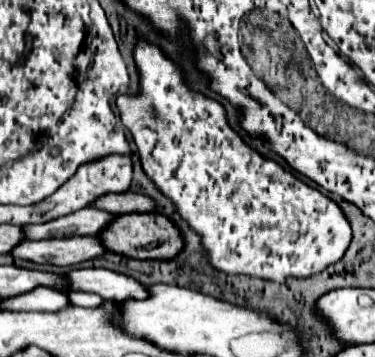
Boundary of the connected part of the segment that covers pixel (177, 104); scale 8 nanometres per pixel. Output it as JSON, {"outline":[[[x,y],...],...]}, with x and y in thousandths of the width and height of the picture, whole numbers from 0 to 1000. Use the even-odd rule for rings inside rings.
{"outline":[[[368,118],[363,140],[357,140],[357,168],[363,168],[363,185],[373,196],[373,263],[368,269],[320,269],[309,280],[315,291],[315,308],[320,308],[320,331],[325,331],[325,347],[352,370],[357,381],[357,398],[368,409],[368,431],[373,431],[373,454],[379,454],[379,471],[384,482],[416,504],[419,527],[427,527],[448,555],[459,555],[459,566],[475,577],[475,594],[485,599],[485,611],[539,661],[539,683],[544,683],[544,700],[555,706],[555,723],[560,723],[560,739],[592,762],[608,762],[608,768],[661,768],[661,773],[677,773],[677,779],[704,779],[704,784],[757,784],[763,773],[789,773],[789,779],[821,779],[821,773],[837,773],[837,768],[853,768],[869,745],[901,734],[912,717],[917,717],[917,700],[928,695],[928,678],[939,672],[939,644],[912,599],[912,588],[901,583],[896,566],[885,566],[880,555],[869,555],[864,543],[853,543],[848,532],[816,521],[805,504],[795,504],[779,482],[763,482],[752,465],[741,465],[736,454],[725,448],[709,448],[699,443],[683,420],[672,420],[645,387],[635,370],[624,370],[608,342],[603,342],[603,319],[597,319],[597,303],[576,286],[576,280],[560,280],[560,275],[544,275],[539,263],[528,258],[512,258],[491,224],[485,224],[485,202],[475,196],[475,185],[448,168],[421,129],[405,129],[395,118]]]}

